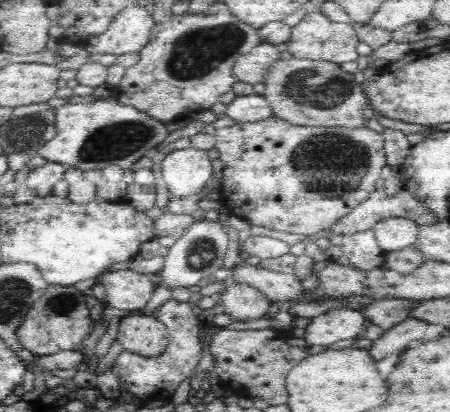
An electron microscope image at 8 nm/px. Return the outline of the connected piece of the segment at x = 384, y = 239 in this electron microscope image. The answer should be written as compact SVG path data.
M390 217L373 224L370 231L374 234L378 247L385 253L405 250L418 235L417 223L402 217Z

